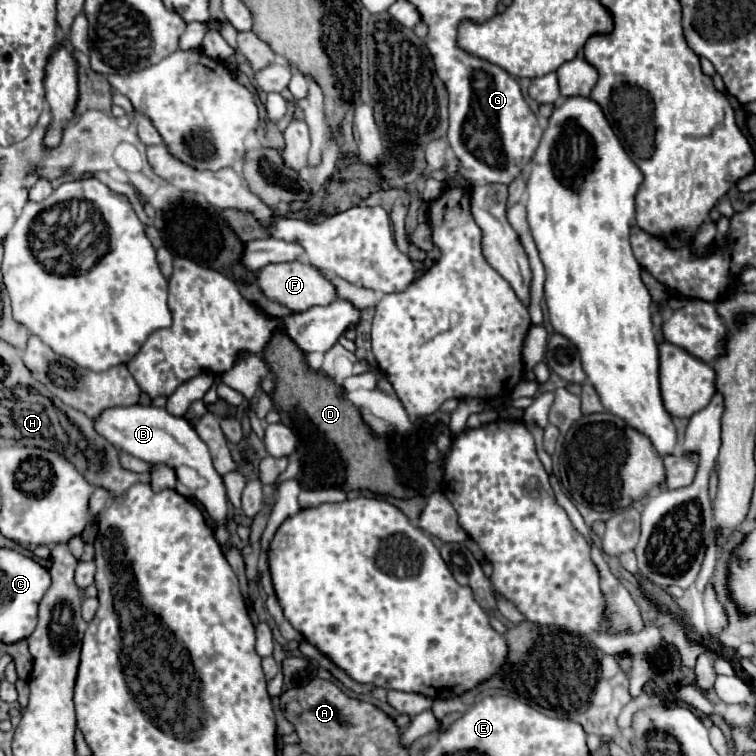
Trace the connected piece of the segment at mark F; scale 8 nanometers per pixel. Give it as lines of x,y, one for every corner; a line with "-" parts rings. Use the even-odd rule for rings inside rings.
282,262
282,264
268,264
258,270
256,284
264,292
268,300
276,300
278,304
290,308
292,312
304,312
312,306
328,306
336,300
334,286
322,276
322,272
310,264
300,262

